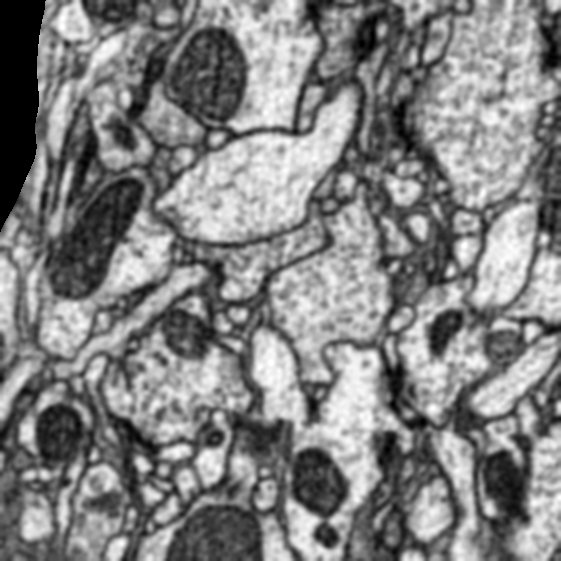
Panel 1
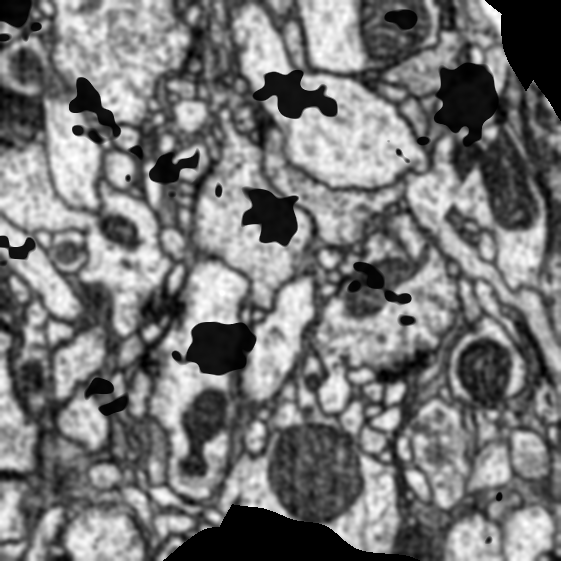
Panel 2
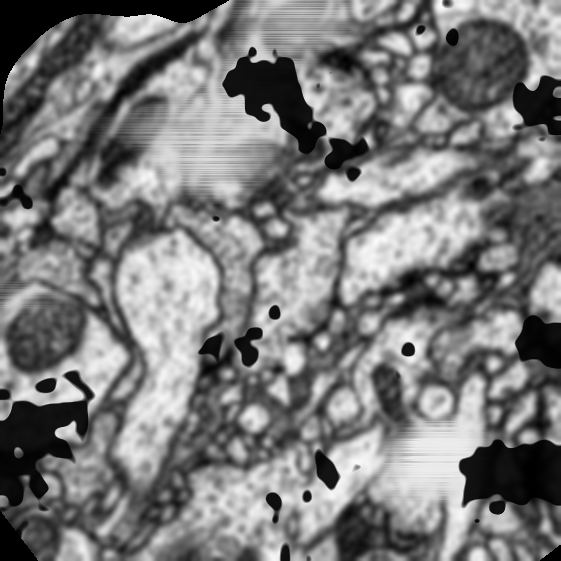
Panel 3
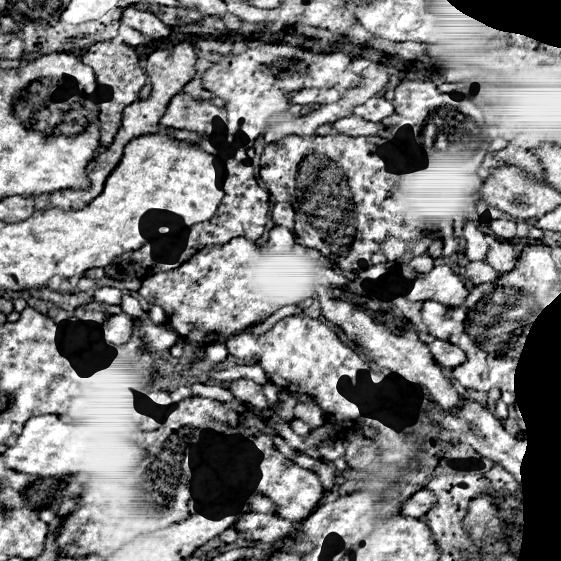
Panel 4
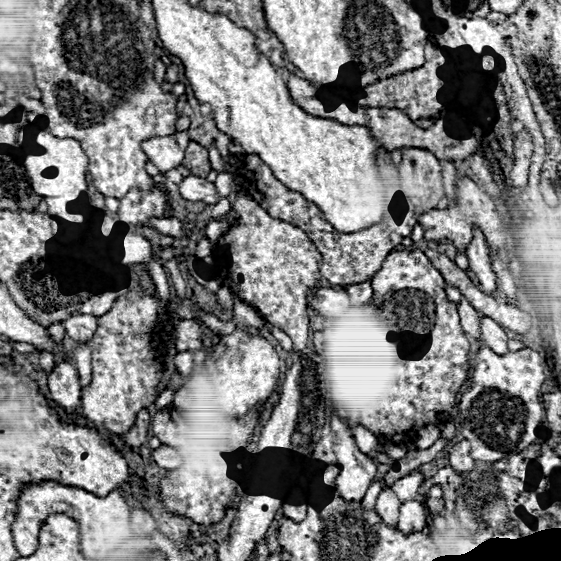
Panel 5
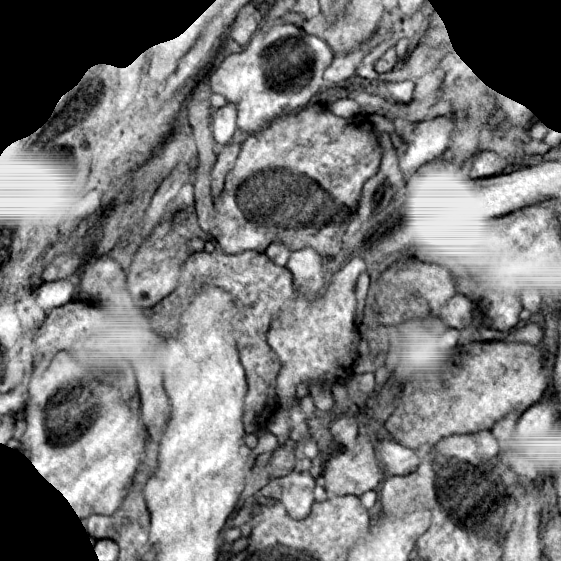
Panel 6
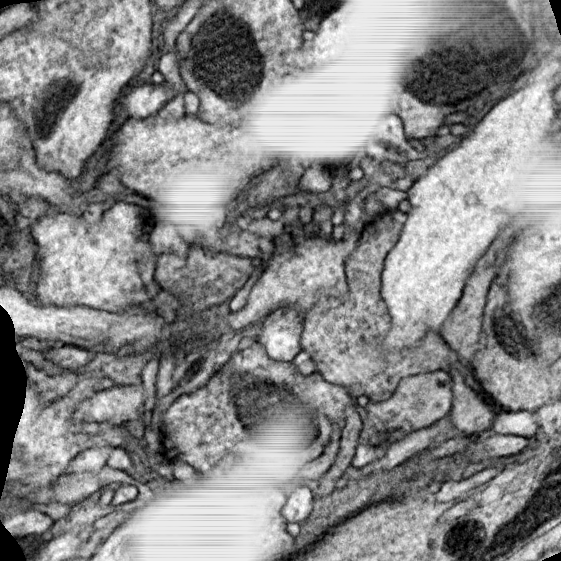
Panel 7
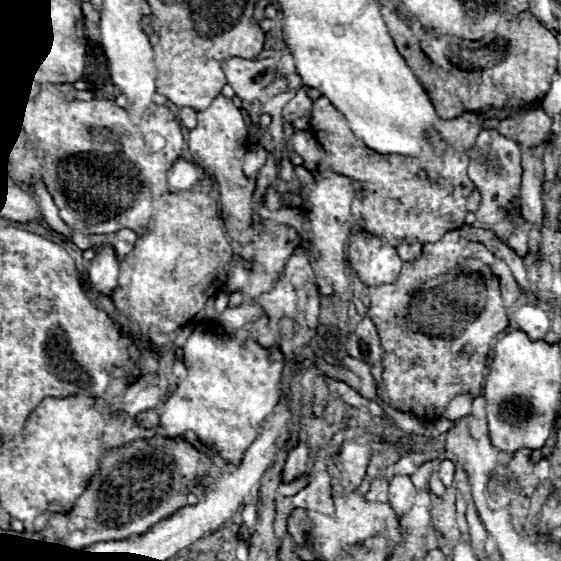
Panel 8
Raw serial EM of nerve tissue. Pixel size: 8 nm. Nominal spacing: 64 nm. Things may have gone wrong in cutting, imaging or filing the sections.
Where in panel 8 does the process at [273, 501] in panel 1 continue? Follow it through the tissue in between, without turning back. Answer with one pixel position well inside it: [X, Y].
[295, 467]

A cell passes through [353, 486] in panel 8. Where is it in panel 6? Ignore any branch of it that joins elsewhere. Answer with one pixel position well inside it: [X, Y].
[426, 139]

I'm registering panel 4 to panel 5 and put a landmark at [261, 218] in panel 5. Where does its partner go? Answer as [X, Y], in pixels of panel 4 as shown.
[174, 279]

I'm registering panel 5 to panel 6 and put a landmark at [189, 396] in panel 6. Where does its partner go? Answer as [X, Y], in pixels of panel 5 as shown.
[306, 131]

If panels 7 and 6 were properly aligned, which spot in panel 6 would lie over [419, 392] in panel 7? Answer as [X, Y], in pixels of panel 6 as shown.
[161, 278]

